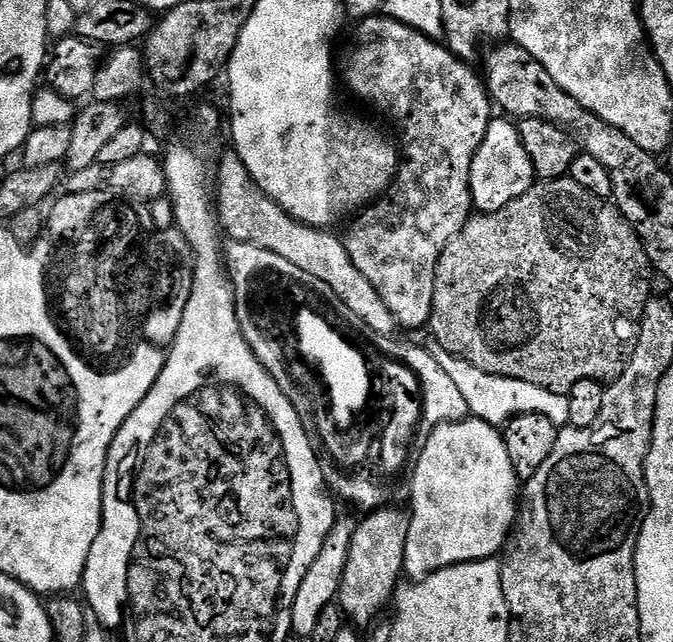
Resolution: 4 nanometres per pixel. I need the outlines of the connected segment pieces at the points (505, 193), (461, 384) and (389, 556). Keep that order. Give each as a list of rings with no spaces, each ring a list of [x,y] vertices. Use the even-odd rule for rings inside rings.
[[[493,118],[486,138],[482,138],[482,146],[478,146],[478,154],[474,154],[474,166],[470,170],[473,209],[480,214],[502,210],[511,200],[522,198],[537,180],[530,154],[526,154],[522,146],[519,127],[511,119]]]
[[[429,339],[426,347],[430,358],[434,358],[434,362],[438,362],[438,366],[442,366],[442,370],[446,370],[446,375],[454,381],[454,386],[458,386],[462,398],[466,398],[469,413],[475,419],[485,420],[486,423],[493,426],[504,426],[516,416],[544,415],[557,426],[568,424],[570,402],[567,395],[542,390],[542,386],[534,386],[530,382],[486,374],[475,368],[470,362],[452,356],[450,350],[446,350],[434,339]]]
[[[393,506],[377,508],[367,513],[364,521],[355,525],[353,540],[350,542],[349,557],[345,572],[341,576],[338,605],[356,624],[372,626],[377,623],[380,611],[389,607],[404,570],[404,551],[408,537],[407,511],[399,512]]]

